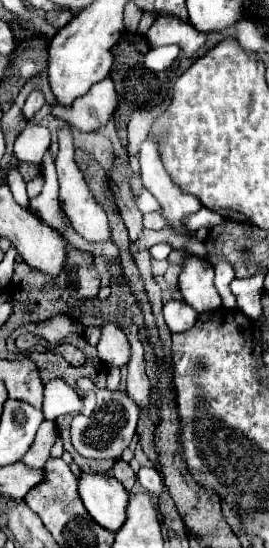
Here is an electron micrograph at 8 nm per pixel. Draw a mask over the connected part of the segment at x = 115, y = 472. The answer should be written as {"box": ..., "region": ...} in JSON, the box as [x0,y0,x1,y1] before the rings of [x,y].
{"box":[108,460,136,492],"region":[[[118,460],[108,474],[114,476],[116,480],[120,480],[122,486],[124,486],[128,492],[132,490],[132,486],[134,486],[134,482],[136,482],[136,472],[134,472],[134,470],[130,468],[130,464],[126,464],[124,460]]]}

